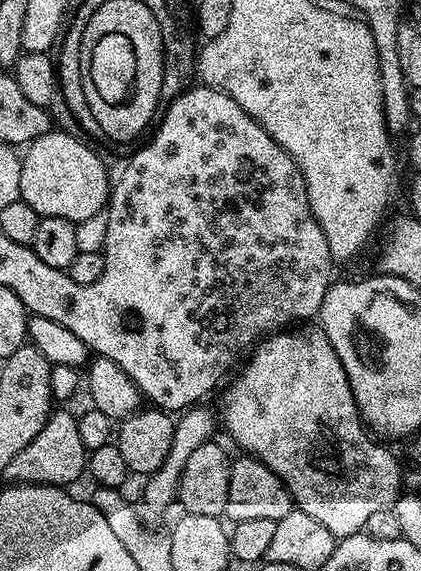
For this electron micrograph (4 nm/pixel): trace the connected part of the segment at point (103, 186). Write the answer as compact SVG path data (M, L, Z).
M55 128L28 143L20 159L20 201L30 204L41 218L61 218L77 223L101 213L108 205L110 178L108 182L103 160L86 143L84 138L75 138Z

